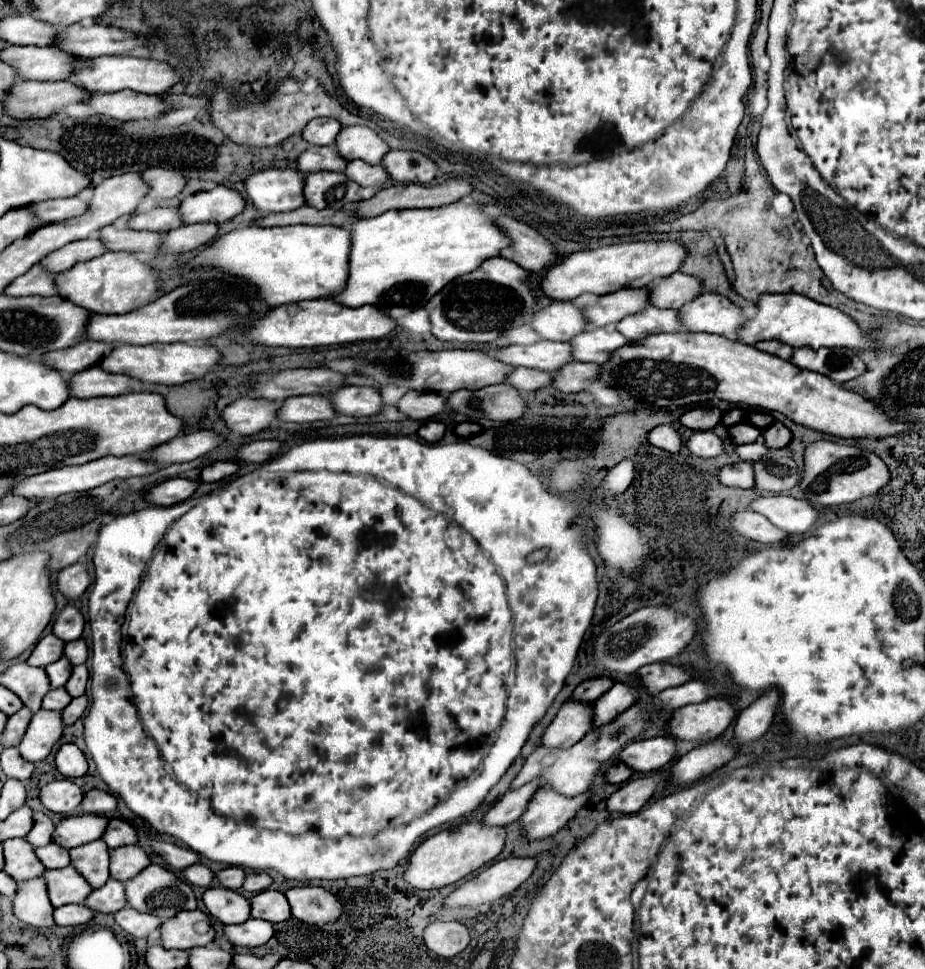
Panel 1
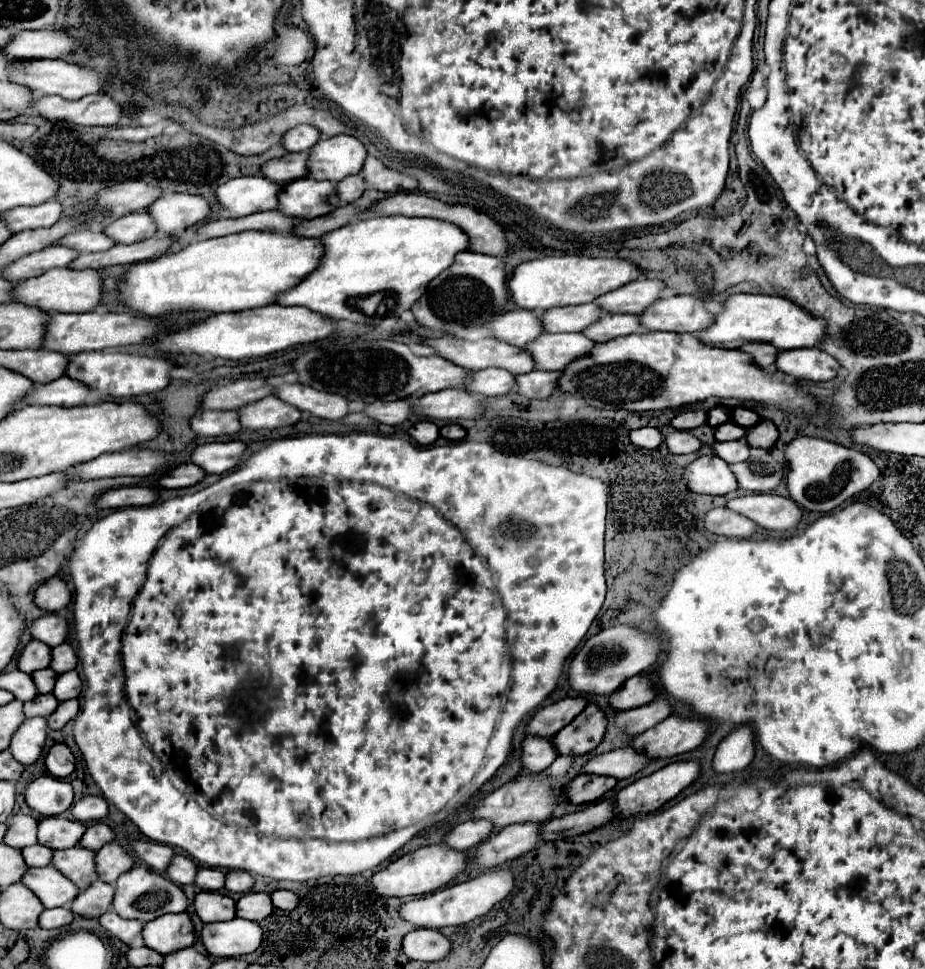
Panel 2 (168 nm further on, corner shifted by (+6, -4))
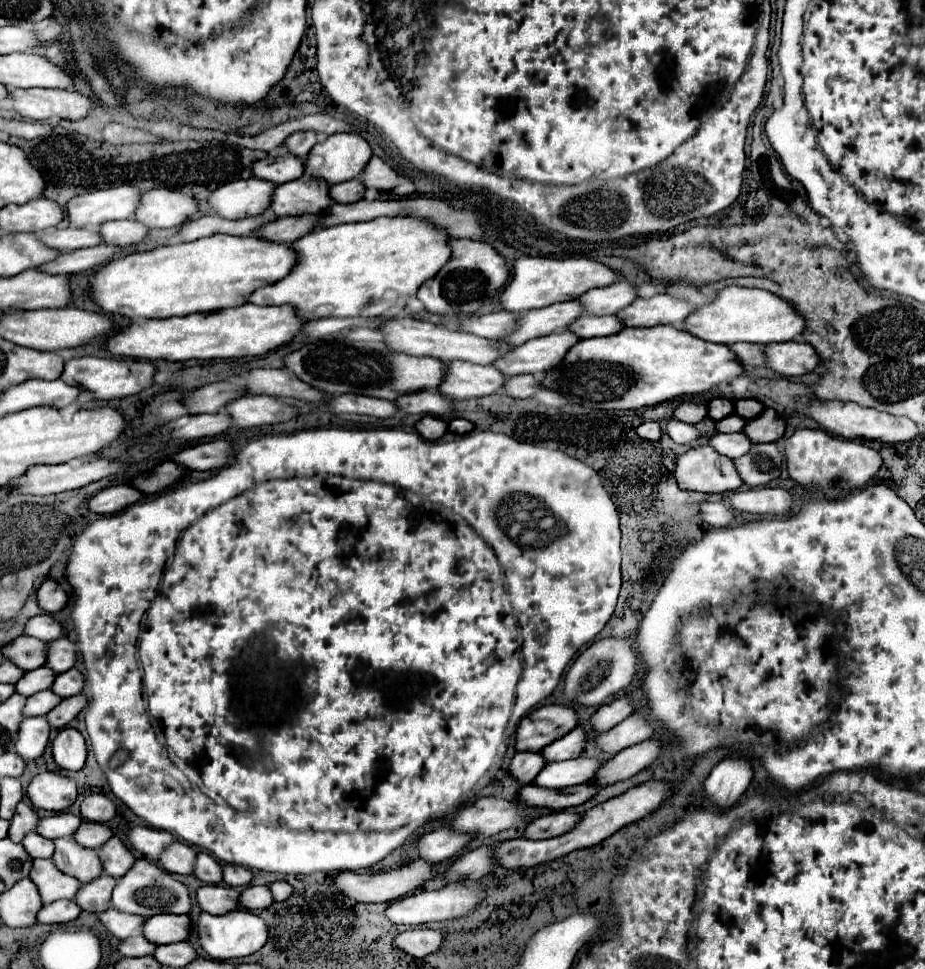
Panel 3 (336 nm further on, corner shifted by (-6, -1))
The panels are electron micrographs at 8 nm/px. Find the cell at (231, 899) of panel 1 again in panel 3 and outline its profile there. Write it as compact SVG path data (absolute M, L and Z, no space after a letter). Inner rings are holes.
M202 886L196 892L196 900L200 908L208 914L222 916L238 908L240 892L230 886Z

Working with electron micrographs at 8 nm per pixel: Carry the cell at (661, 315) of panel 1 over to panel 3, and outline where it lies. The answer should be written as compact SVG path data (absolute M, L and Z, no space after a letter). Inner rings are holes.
M582 316L570 326L572 332L578 332L582 338L596 338L596 336L612 336L624 330L624 324L616 316Z

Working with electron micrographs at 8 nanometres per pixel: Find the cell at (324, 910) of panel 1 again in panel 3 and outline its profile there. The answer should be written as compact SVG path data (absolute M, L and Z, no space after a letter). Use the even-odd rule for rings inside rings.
M274 882L274 884L270 884L270 892L272 892L274 900L282 902L282 900L290 898L290 894L294 892L294 888L288 882Z

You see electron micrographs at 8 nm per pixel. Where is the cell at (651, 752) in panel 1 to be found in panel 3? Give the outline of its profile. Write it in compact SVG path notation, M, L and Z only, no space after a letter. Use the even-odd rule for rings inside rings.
M576 758L566 762L550 762L536 776L534 784L544 788L566 788L592 780L600 770L602 762L594 758Z

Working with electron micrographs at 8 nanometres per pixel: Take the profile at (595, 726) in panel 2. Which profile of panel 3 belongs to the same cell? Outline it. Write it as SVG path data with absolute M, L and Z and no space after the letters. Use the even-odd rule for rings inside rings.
M582 726L574 728L572 732L568 732L566 736L554 740L554 744L546 746L542 750L546 762L558 762L558 760L572 760L578 758L580 752L584 750L586 744L586 730Z

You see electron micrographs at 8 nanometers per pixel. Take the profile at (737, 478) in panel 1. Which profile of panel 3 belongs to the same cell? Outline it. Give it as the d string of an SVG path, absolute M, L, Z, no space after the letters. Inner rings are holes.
M698 446L688 450L684 456L676 462L676 480L684 490L696 490L696 492L734 492L742 488L742 478L734 468L734 462L722 454L718 454L712 446Z

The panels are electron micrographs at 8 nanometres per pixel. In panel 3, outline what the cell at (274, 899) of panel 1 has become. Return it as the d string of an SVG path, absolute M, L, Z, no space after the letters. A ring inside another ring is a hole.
M248 886L242 894L240 894L240 906L244 906L246 910L260 910L260 908L268 908L274 902L270 888L266 886Z

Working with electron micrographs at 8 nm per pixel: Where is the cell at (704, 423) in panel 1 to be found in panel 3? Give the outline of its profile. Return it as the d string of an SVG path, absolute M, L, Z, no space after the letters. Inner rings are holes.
M682 402L674 410L674 418L682 420L686 424L698 424L708 416L708 406L706 404L694 404L694 402Z

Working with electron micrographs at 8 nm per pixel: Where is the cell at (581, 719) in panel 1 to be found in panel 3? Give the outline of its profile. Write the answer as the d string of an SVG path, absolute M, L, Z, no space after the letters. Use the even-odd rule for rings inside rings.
M518 752L510 764L510 774L516 776L522 784L532 784L534 776L546 766L542 752Z

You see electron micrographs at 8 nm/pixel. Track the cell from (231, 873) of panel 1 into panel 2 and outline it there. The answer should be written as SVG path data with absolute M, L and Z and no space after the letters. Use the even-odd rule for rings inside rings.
M200 867L196 871L196 885L200 889L206 889L206 891L220 891L224 889L224 871L220 869L210 869L210 867Z

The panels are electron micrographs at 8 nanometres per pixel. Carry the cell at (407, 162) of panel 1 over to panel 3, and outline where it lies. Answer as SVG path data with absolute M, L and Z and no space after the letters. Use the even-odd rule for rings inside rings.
M372 156L370 162L366 164L366 170L364 170L364 176L362 176L362 182L368 186L368 188L376 188L376 190L384 190L384 192L390 192L396 188L396 194L400 196L406 196L406 194L412 194L416 192L416 186L410 178L406 176L400 176L398 172L394 172L382 158L378 156Z

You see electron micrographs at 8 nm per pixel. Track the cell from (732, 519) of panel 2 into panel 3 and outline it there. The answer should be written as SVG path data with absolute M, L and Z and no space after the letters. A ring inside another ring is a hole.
M706 502L706 504L702 504L700 514L702 514L704 522L708 522L714 528L726 528L726 526L730 526L736 520L732 508L724 506L720 502Z

